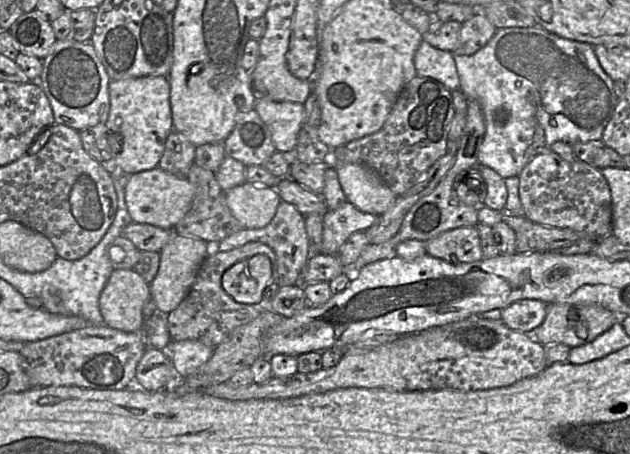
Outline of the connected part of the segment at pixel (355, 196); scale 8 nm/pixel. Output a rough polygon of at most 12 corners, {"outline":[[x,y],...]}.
{"outline":[[333,164],[347,198],[377,216],[397,196],[362,164]]}

